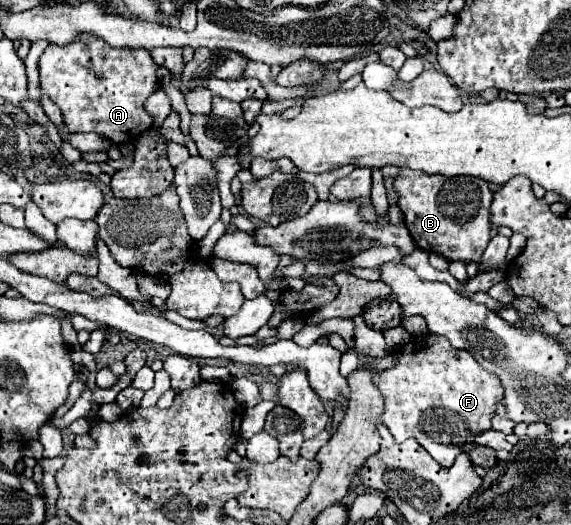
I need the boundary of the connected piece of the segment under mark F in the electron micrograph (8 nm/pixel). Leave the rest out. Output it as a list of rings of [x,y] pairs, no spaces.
[[[425,334],[395,352],[395,366],[373,376],[385,398],[381,422],[397,442],[415,438],[441,466],[451,466],[461,450],[475,446],[481,430],[491,428],[495,404],[503,400],[499,378],[487,372],[469,352],[453,348],[437,334]]]

